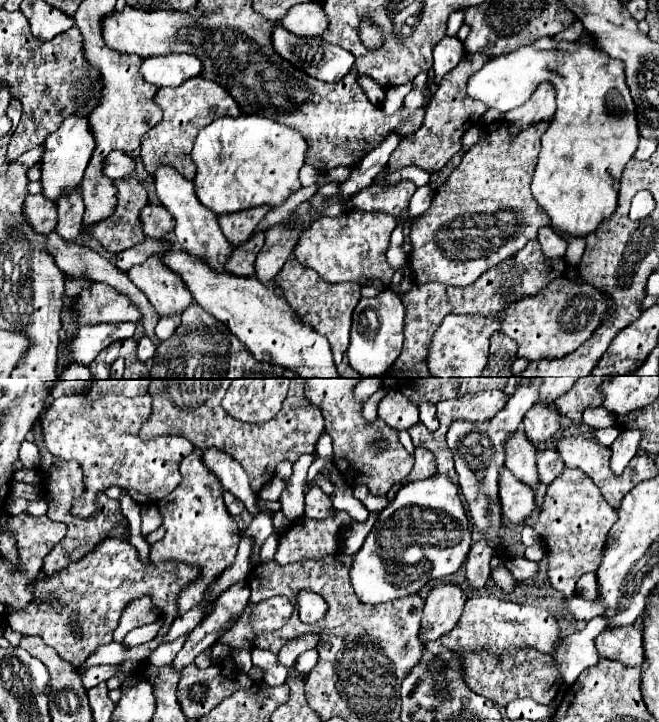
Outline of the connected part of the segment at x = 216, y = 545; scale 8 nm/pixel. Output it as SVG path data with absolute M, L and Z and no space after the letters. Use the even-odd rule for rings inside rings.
M196 448L190 456L180 462L182 482L160 502L156 502L158 512L162 516L162 526L166 530L164 538L150 548L150 560L154 564L160 562L182 562L186 566L194 566L200 574L188 582L176 598L178 616L184 616L188 610L202 606L208 588L216 582L216 578L234 564L238 542L240 542L240 528L236 520L226 512L222 500L222 486L218 478L214 478L200 460L200 450Z

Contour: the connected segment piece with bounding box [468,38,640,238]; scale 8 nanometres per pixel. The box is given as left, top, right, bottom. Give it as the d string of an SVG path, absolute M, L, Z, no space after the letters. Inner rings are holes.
M552 38L536 40L526 48L520 48L510 54L494 56L492 60L488 60L468 80L468 96L484 102L488 108L506 114L508 110L528 100L530 94L536 90L536 86L546 80L552 82L556 88L557 109L549 128L541 137L540 156L532 178L532 194L536 202L546 210L550 218L550 226L554 230L566 232L570 238L584 238L588 234L596 234L602 220L610 218L618 208L622 170L628 164L628 160L634 156L640 140L636 106L626 86L624 64L620 60L612 60L600 48L592 50L586 44L554 42Z

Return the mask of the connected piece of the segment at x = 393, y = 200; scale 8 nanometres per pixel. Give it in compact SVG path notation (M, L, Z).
M398 182L394 186L376 186L370 184L362 188L358 194L354 194L348 202L348 210L360 210L360 212L388 212L396 216L397 225L403 228L405 236L410 234L410 226L402 220L400 214L404 208L408 208L408 202L416 190L414 182Z

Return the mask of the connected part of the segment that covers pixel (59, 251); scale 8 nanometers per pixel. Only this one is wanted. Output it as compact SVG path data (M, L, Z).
M56 232L48 234L48 252L54 256L58 268L60 268L64 274L68 274L68 276L78 276L78 278L84 278L84 280L106 282L106 284L110 284L112 288L116 288L120 294L128 296L130 302L132 302L132 304L140 310L140 314L142 314L142 320L140 320L140 322L144 324L146 336L148 336L156 346L160 344L160 340L158 340L158 336L156 336L156 332L154 332L156 322L158 322L158 314L154 312L154 306L152 306L150 300L144 296L144 292L138 290L138 288L132 284L132 280L128 278L126 272L122 272L120 268L116 268L110 260L106 260L104 256L100 256L100 254L98 254L96 250L92 250L92 248L82 248L82 246L76 244L76 242L64 242Z

